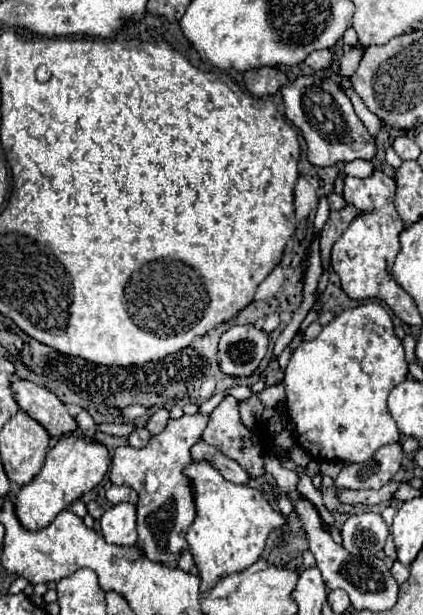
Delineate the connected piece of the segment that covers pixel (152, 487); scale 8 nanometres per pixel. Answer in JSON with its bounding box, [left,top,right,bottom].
[110,415,208,567]

